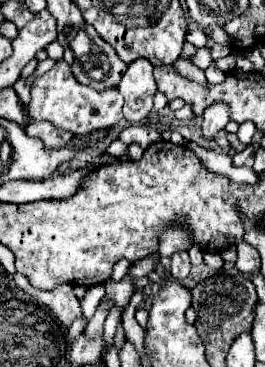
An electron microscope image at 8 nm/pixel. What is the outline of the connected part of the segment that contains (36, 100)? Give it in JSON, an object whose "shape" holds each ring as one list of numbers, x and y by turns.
{"shape":[[61,59,49,69,43,77,35,79,31,87,31,101,29,101,29,115,33,121,49,121,63,131,71,131,73,135,89,135,99,129,109,129,117,121,123,119,123,95,117,89,111,91,97,91,89,85,81,85,71,67]]}

